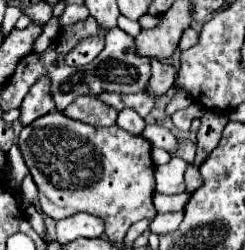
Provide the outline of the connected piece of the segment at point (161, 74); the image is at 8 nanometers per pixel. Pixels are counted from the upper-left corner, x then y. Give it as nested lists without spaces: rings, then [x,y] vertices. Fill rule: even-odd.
[[[151,61],[151,65],[153,65],[153,73],[151,73],[151,79],[149,79],[145,91],[151,97],[161,97],[173,87],[175,71],[173,71],[171,65],[165,65],[165,63],[159,63],[159,61]]]

